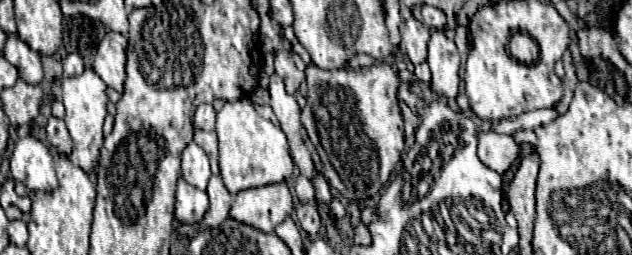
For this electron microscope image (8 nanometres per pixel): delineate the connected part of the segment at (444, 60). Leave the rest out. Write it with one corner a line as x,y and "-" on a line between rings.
444,30
432,32
432,38
428,42
428,64
432,70
432,90
438,96
454,100
460,84
460,56
456,52
454,40
446,38

